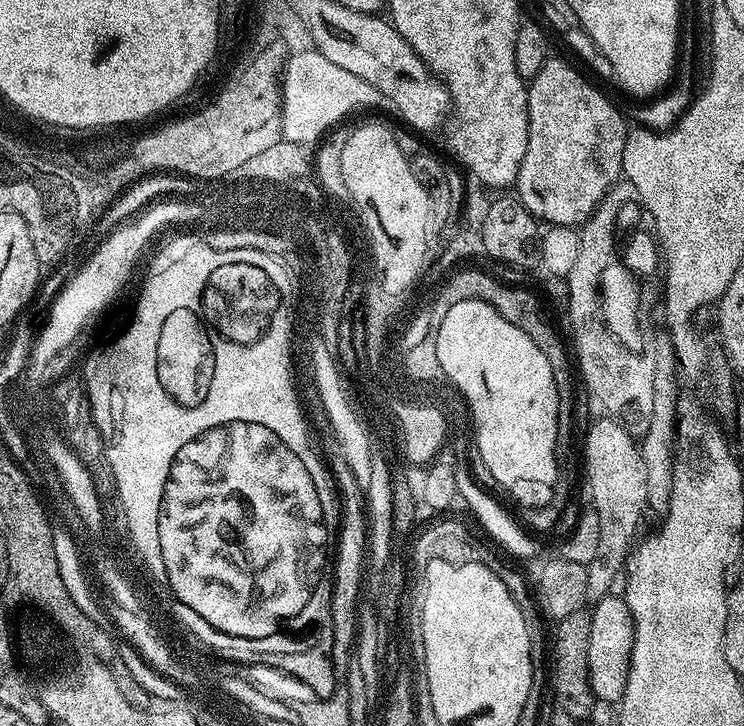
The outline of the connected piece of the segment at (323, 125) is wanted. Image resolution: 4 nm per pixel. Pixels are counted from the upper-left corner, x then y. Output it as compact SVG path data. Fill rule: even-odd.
M309 48L294 53L285 61L281 76L282 136L288 141L318 142L354 108L376 106L383 96L376 87L347 73L342 66L329 61L319 49Z

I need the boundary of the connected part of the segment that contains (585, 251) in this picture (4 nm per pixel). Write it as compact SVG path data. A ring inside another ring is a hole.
M628 181L617 183L611 192L604 196L602 203L596 207L594 215L579 229L579 250L576 262L566 277L568 283L568 316L574 330L574 342L580 368L579 377L584 384L592 378L602 378L604 384L616 386L622 382L628 372L636 372L636 360L632 350L623 346L617 337L605 326L601 318L599 303L599 280L602 270L614 259L616 244L616 224L620 214L620 204L626 200L626 194L631 195L632 184Z

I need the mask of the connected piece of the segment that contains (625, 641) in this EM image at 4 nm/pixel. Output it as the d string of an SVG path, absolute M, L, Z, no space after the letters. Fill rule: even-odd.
M609 594L602 597L595 610L594 620L590 622L590 650L588 651L590 686L601 705L616 706L623 700L633 650L634 622L632 612L626 606L623 595Z

